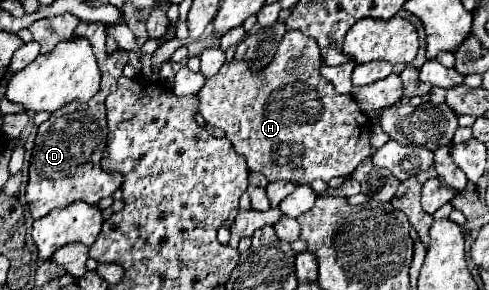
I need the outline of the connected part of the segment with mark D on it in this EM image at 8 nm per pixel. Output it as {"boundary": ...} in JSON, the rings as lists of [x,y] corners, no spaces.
{"boundary":[[[80,22],[76,28],[74,36],[82,36],[88,38],[90,44],[94,46],[94,54],[102,72],[102,82],[100,82],[100,90],[96,92],[96,96],[92,96],[86,104],[72,104],[72,106],[64,106],[60,110],[56,110],[46,122],[40,124],[38,128],[38,136],[34,142],[34,150],[32,150],[32,160],[30,160],[30,180],[26,186],[26,202],[30,208],[30,214],[34,220],[46,216],[50,210],[54,208],[64,208],[72,202],[88,202],[88,204],[98,204],[102,198],[112,196],[120,186],[122,186],[122,176],[120,174],[110,174],[104,172],[100,168],[100,158],[104,154],[106,148],[106,118],[104,118],[104,100],[108,94],[112,94],[116,90],[116,80],[122,74],[122,68],[128,60],[128,56],[122,50],[116,50],[112,54],[106,54],[106,26],[104,24],[88,24],[88,22]]]}

